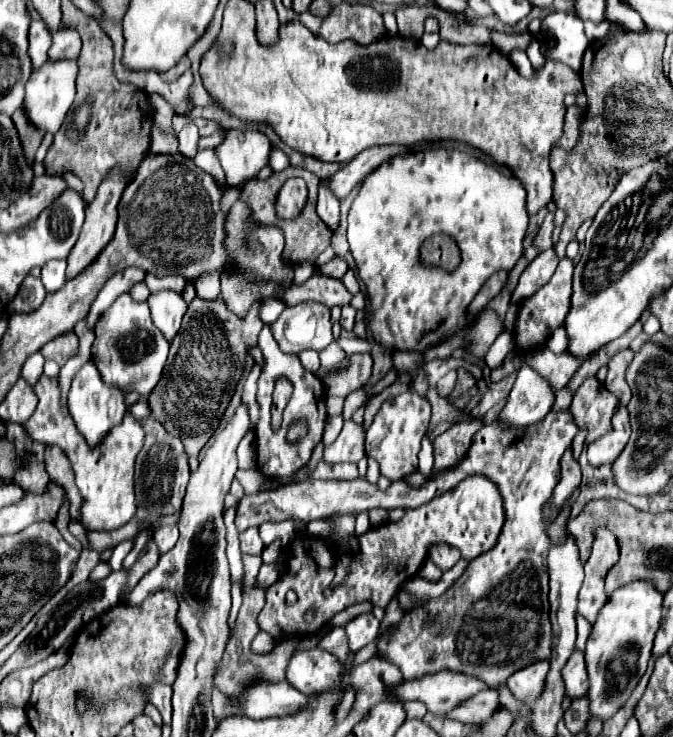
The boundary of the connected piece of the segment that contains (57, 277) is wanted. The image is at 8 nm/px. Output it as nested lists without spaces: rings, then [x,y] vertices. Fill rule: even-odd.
[[[65,260],[47,262],[47,266],[43,266],[41,282],[47,292],[57,292],[65,284],[65,266],[67,266]]]

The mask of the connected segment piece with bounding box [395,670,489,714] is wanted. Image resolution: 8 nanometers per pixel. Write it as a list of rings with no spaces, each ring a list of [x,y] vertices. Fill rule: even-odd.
[[[439,672],[431,676],[423,676],[419,680],[405,680],[395,688],[399,700],[419,700],[427,706],[433,714],[447,714],[463,700],[475,696],[489,686],[473,676],[453,674],[453,672]]]

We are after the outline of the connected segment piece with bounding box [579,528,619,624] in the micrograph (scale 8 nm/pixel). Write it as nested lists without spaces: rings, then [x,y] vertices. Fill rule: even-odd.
[[[599,528],[595,532],[591,558],[585,564],[585,582],[579,592],[579,614],[591,624],[597,620],[599,610],[607,602],[605,576],[611,566],[615,566],[615,562],[619,562],[617,538],[611,530]]]

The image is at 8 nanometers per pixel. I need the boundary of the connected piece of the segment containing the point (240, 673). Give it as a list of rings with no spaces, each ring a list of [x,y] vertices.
[[[245,555],[243,556],[244,574],[242,577],[243,586],[243,604],[241,604],[241,610],[237,614],[237,620],[235,620],[235,628],[231,630],[231,636],[229,636],[229,642],[225,646],[225,654],[223,654],[223,662],[219,666],[219,674],[215,676],[215,688],[221,690],[223,694],[227,696],[235,696],[239,694],[239,690],[245,688],[245,684],[249,684],[249,680],[255,680],[255,678],[267,678],[267,680],[285,680],[285,668],[287,668],[287,662],[289,658],[295,654],[295,648],[297,648],[297,638],[295,636],[301,636],[301,634],[291,634],[291,638],[285,638],[281,642],[277,642],[273,648],[273,652],[269,654],[255,654],[251,650],[251,642],[253,638],[257,636],[257,616],[259,616],[259,610],[263,608],[263,590],[261,586],[257,586],[257,574],[261,565],[263,564],[261,556]]]

